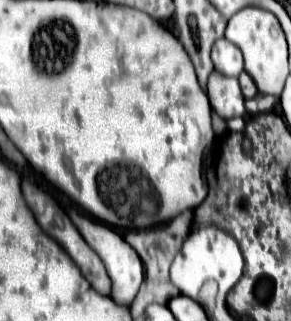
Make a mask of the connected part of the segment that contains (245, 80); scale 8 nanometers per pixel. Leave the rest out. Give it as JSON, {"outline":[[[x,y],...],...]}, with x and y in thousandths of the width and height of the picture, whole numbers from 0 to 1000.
{"outline":[[[832,227],[832,234],[818,240],[818,252],[825,252],[832,296],[838,296],[845,308],[859,308],[859,302],[873,302],[873,296],[887,290],[887,277],[880,277],[880,265],[873,265],[873,252],[866,252],[866,240],[859,240],[852,227]]]}

